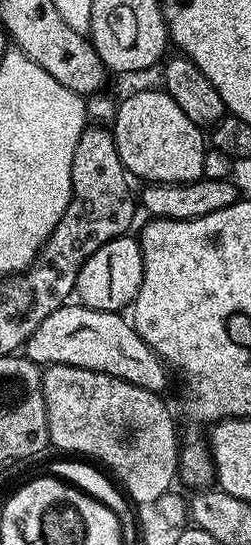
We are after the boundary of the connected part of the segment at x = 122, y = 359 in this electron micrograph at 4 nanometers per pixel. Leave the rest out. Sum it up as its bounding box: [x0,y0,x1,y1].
[25,303,168,394]

